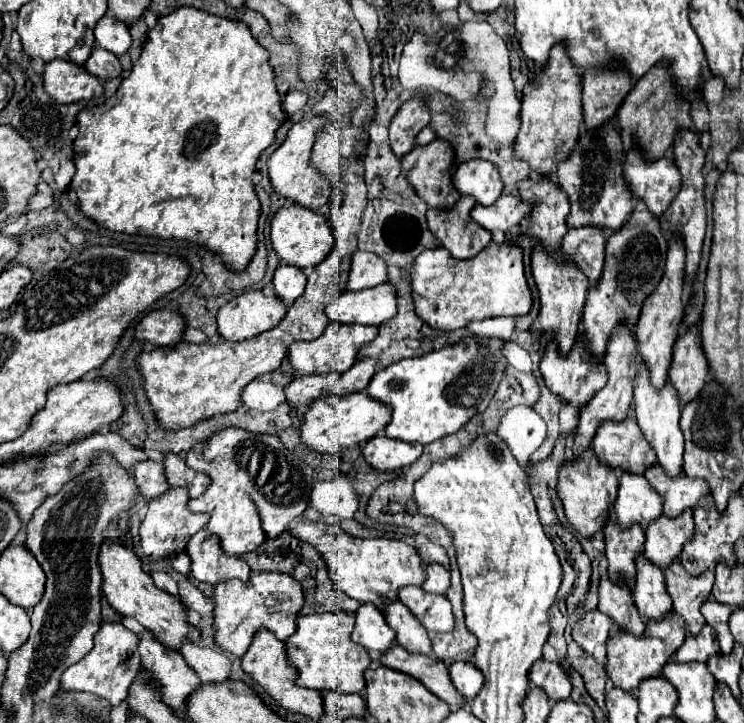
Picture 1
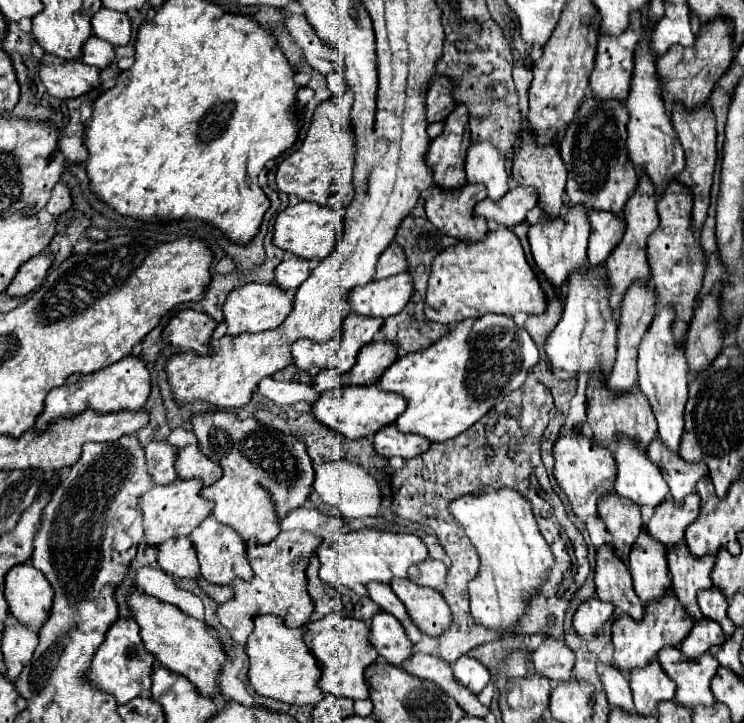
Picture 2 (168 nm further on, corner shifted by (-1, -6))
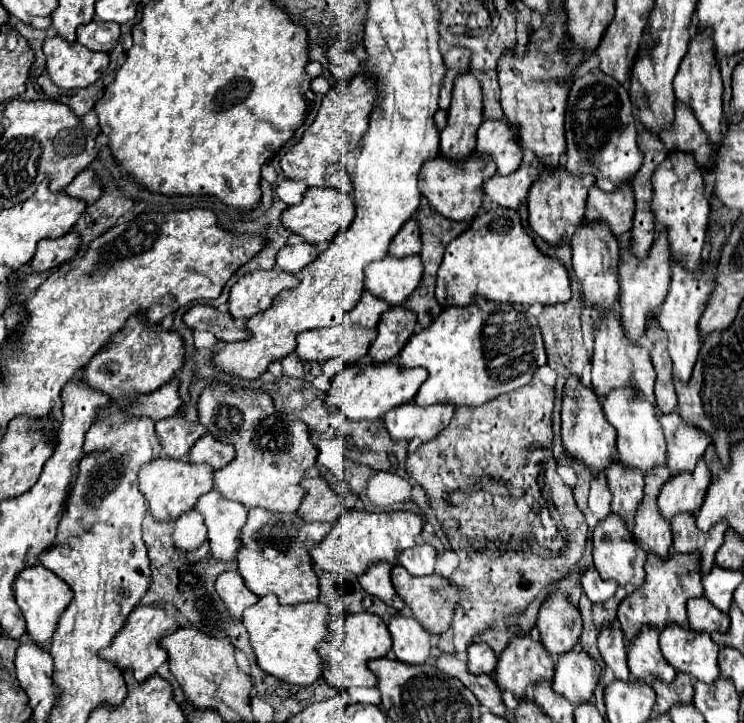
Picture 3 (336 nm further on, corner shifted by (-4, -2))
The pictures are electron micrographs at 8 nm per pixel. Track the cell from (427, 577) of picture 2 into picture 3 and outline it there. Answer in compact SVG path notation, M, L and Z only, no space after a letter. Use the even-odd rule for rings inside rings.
M420 543L408 551L400 553L400 565L416 577L422 575L432 575L434 567L436 567L436 549L428 543Z

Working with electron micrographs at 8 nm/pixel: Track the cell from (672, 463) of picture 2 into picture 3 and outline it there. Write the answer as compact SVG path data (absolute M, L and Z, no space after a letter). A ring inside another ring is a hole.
M676 411L660 413L658 421L662 425L666 445L668 445L668 469L672 475L694 471L698 459L704 455L706 447L712 443L704 431L686 425Z

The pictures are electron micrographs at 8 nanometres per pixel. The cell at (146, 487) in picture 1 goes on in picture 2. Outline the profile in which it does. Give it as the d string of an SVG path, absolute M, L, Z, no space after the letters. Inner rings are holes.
M151 441L145 447L147 457L147 469L157 485L167 485L177 477L175 473L175 459L177 459L177 447L169 445L167 441Z

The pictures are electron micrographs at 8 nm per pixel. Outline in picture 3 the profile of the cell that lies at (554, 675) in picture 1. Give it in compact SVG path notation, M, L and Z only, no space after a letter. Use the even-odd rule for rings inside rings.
M552 593L538 613L536 627L540 631L544 649L550 651L550 655L556 659L578 645L582 619L578 609L566 597Z

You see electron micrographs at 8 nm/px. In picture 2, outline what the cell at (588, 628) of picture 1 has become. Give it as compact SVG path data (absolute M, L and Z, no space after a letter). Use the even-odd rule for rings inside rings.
M591 597L579 605L579 609L573 617L573 627L577 629L577 633L583 639L591 641L595 637L595 633L601 631L603 623L607 619L611 619L611 613L613 613L611 603L605 603L599 597Z

